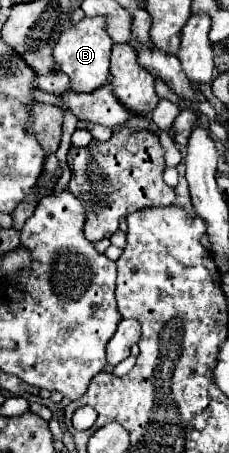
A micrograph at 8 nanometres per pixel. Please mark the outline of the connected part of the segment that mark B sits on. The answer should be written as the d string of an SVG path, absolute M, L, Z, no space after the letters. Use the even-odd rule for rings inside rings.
M99 16L83 18L77 26L69 26L61 34L53 54L55 54L55 62L59 62L61 70L71 78L73 92L91 92L107 84L111 46L113 46L113 40L107 32L107 18L99 18Z

